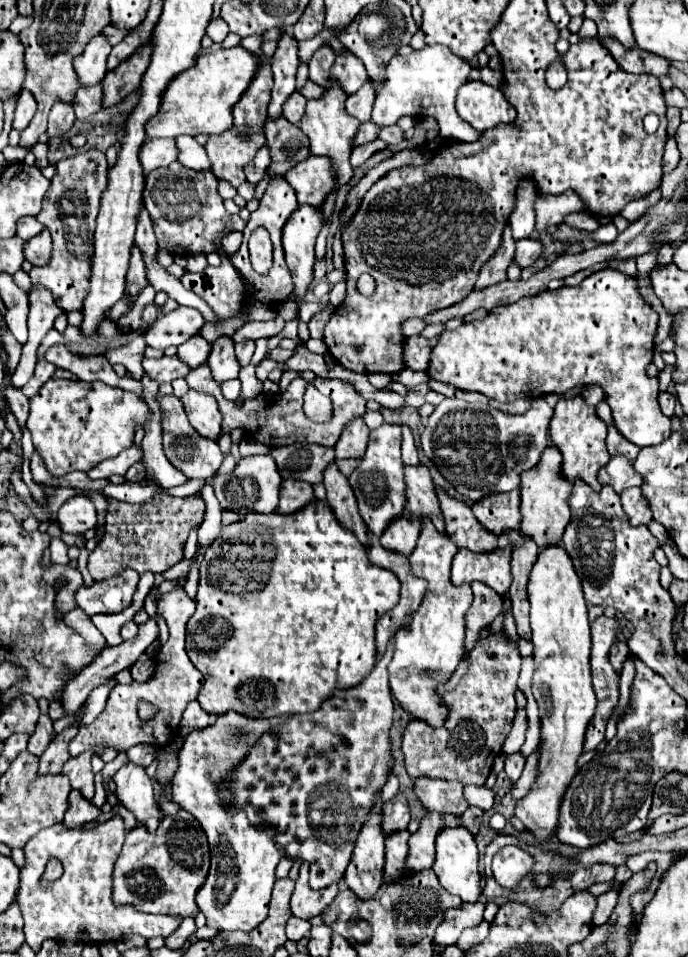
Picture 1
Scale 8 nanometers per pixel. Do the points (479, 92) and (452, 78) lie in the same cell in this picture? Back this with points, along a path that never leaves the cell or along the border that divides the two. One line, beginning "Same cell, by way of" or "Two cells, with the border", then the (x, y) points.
Two cells, with the border (469, 81), (466, 81), (457, 90), (456, 111), (466, 123), (469, 123), (476, 131), (481, 132)

